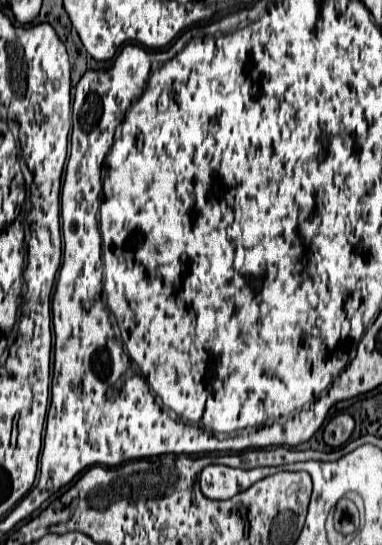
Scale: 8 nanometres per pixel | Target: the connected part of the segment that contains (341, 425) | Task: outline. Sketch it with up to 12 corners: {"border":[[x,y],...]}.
{"border":[[336,415],[324,427],[324,441],[340,447],[354,431],[350,415]]}

